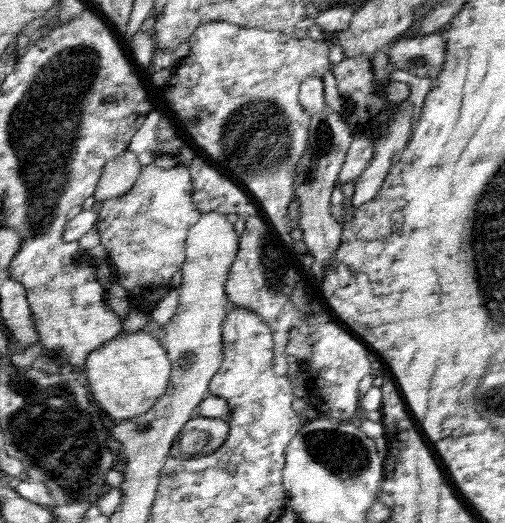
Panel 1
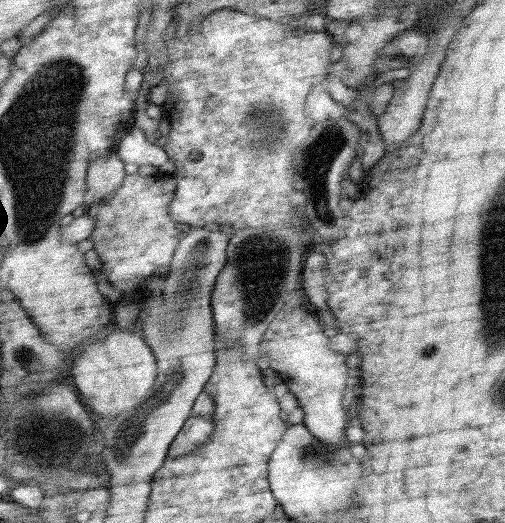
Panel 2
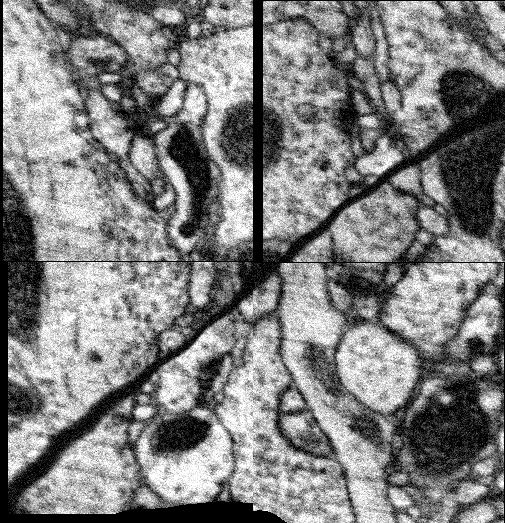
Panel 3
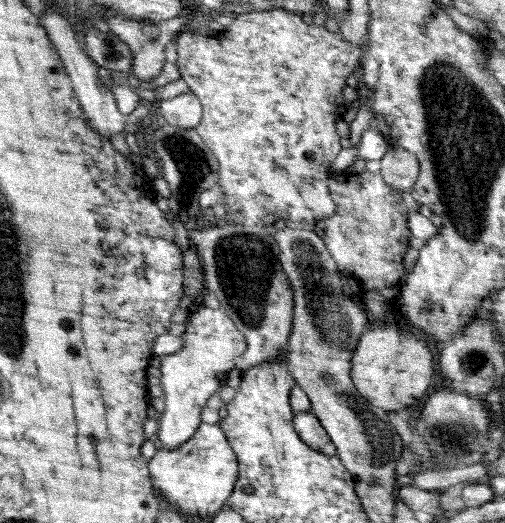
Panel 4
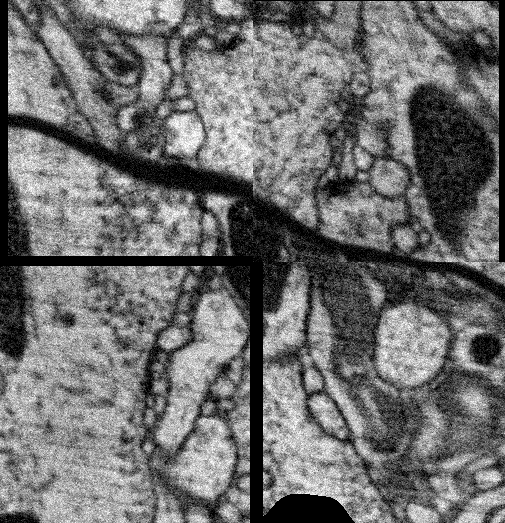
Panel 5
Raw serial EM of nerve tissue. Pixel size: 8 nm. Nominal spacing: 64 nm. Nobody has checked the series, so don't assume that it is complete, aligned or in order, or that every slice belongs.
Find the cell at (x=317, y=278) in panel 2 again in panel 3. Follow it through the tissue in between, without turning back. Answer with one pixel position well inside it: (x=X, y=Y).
(x=203, y=277)

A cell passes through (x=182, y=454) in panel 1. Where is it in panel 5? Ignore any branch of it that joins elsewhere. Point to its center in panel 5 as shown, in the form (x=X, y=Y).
(x=327, y=414)

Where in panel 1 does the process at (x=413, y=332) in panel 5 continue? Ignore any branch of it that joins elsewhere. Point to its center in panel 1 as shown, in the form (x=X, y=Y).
(x=128, y=375)

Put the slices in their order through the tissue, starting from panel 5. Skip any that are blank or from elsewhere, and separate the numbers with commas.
5, 4, 2, 3, 1

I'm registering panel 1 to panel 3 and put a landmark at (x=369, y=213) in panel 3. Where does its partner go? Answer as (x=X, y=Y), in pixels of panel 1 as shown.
(x=151, y=214)

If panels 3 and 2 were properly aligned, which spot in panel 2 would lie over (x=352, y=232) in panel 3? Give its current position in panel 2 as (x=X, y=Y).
(x=153, y=243)

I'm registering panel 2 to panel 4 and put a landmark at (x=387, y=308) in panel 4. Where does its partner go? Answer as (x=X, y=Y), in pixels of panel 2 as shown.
(x=117, y=308)

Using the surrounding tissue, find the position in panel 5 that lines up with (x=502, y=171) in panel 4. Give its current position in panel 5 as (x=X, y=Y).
(x=492, y=184)

